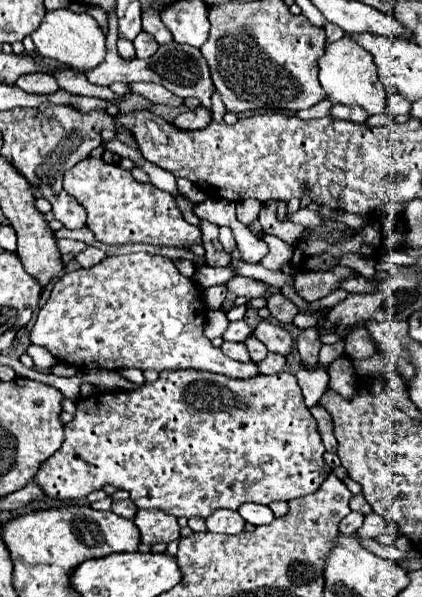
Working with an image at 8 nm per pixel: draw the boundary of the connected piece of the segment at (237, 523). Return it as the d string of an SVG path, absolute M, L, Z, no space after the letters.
M217 509L211 517L207 517L207 531L211 533L225 533L225 535L239 535L245 527L245 521L237 511Z

